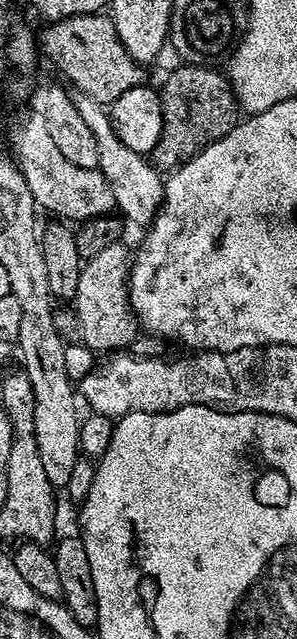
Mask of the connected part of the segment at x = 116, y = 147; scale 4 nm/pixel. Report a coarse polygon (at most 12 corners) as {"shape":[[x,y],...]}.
{"shape":[[75,104],[94,136],[97,168],[128,224],[151,225],[162,174],[117,138],[106,106]]}

